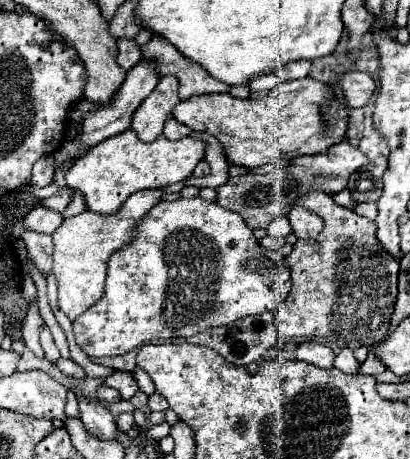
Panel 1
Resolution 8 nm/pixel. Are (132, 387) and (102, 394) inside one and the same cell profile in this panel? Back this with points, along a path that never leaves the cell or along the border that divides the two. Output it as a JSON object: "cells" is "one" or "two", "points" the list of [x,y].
{"cells":"two","points":[[102,385],[109,386],[110,388],[115,388],[119,392],[121,399]]}

